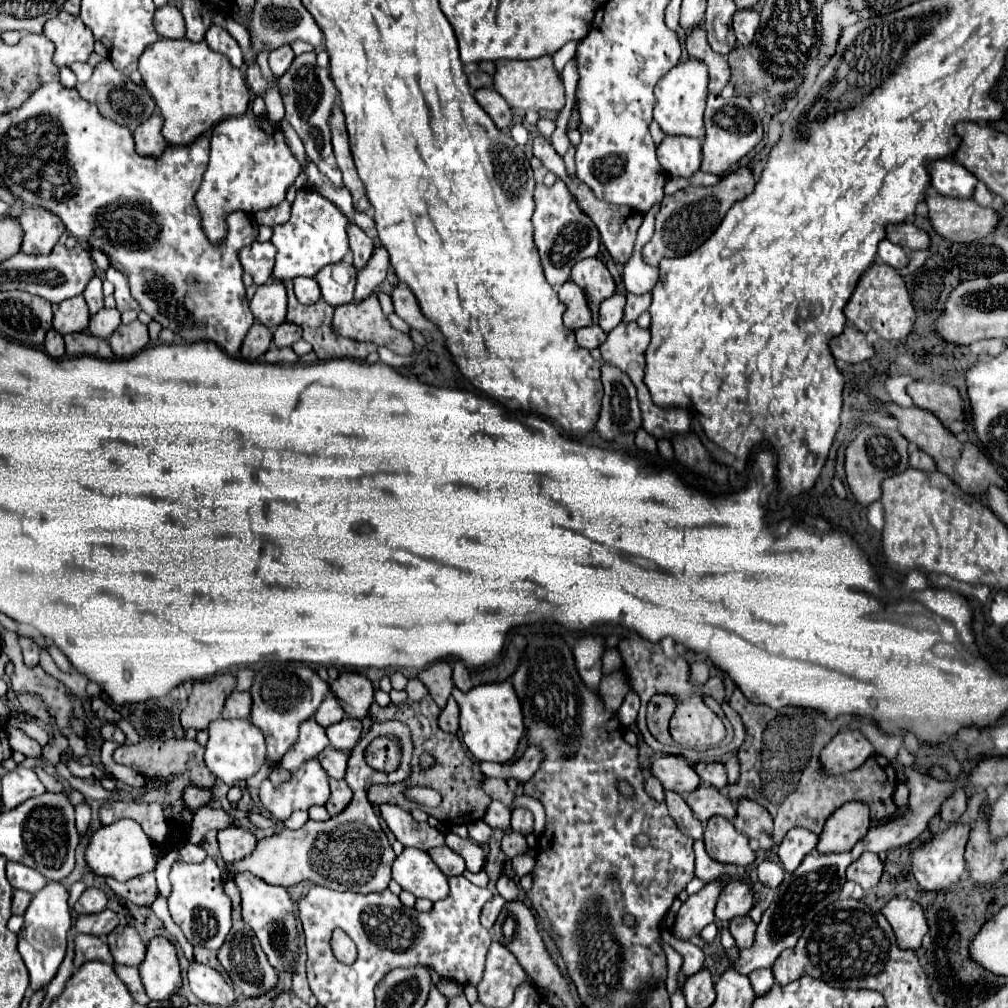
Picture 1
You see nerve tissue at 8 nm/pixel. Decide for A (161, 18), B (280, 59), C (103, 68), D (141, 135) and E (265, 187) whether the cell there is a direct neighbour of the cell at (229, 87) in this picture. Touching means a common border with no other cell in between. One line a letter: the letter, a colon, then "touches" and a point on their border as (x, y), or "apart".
A: touches (171, 38)
B: apart
C: touches (151, 95)
D: touches (161, 127)
E: touches (228, 118)

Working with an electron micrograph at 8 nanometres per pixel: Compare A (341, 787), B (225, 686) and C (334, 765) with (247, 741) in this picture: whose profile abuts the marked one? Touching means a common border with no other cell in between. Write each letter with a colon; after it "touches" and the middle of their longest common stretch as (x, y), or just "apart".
A: apart
B: touches (212, 721)
C: apart

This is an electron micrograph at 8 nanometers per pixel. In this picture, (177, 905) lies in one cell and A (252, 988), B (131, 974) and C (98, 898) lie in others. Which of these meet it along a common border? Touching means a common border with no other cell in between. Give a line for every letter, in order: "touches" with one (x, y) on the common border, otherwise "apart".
A: touches (231, 915)
B: apart
C: apart

